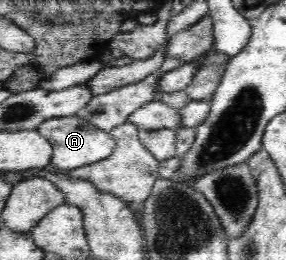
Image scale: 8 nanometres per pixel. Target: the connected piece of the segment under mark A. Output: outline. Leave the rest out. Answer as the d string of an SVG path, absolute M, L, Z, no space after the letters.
M68 116L63 119L51 119L45 121L37 132L53 147L53 159L51 166L61 171L69 171L78 167L83 167L92 163L97 163L102 159L110 157L114 153L116 142L108 133L95 128L94 125L76 117Z

